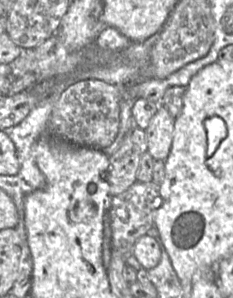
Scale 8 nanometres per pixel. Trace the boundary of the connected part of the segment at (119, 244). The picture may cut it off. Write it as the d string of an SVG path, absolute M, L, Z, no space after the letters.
M135 181L127 190L112 196L107 213L112 230L112 249L132 253L135 242L153 227L153 213L159 204L159 185Z

